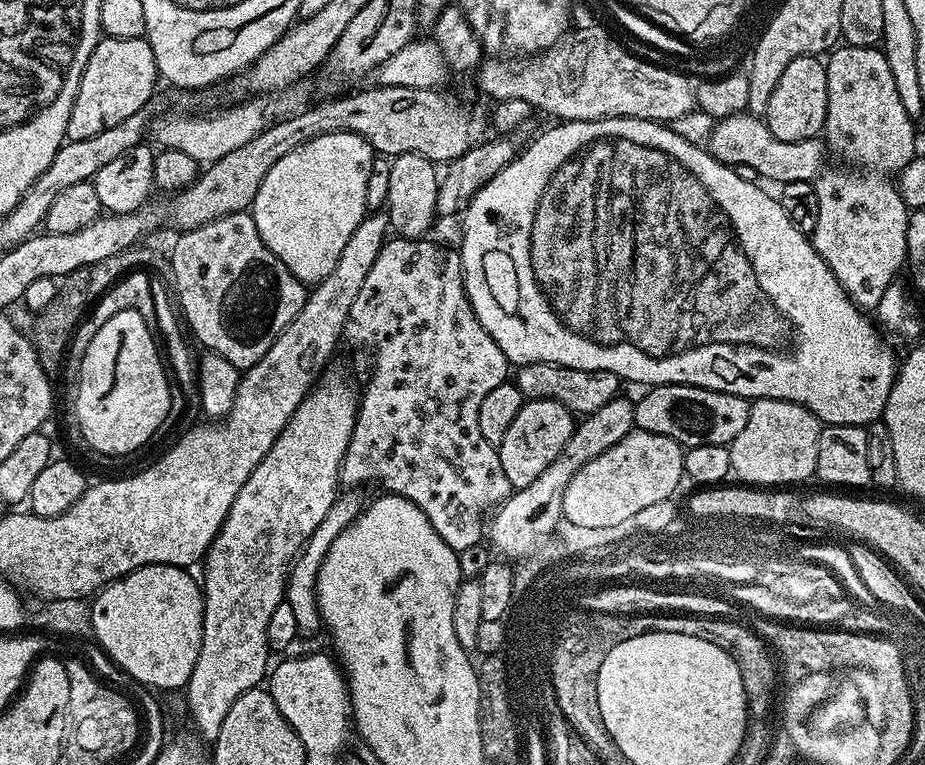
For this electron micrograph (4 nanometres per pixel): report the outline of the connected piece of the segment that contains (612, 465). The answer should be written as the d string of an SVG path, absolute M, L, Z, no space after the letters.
M634 430L622 438L606 454L598 454L574 478L570 478L570 486L566 486L562 498L563 519L574 526L600 526L605 530L616 530L620 522L632 520L638 510L646 510L646 506L654 506L654 502L662 502L673 495L672 491L679 486L684 475L685 449L678 442L666 438L662 434L650 434Z

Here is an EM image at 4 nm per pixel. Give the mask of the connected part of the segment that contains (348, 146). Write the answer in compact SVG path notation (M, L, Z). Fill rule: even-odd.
M327 132L318 138L306 141L305 144L298 145L294 150L290 150L290 154L278 158L278 162L274 162L274 166L270 166L270 170L254 198L250 214L254 218L254 226L258 230L262 242L266 242L268 249L286 265L290 270L290 274L294 274L294 278L303 280L305 285L315 286L319 284L321 280L327 278L330 270L334 270L334 266L338 263L338 258L346 246L346 241L350 239L350 234L354 234L354 229L358 227L358 222L362 222L369 211L369 206L366 202L366 182L370 179L370 166L373 159L372 148L358 134L353 132Z

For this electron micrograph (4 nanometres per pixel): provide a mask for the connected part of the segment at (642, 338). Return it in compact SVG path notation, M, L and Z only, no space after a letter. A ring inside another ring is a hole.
M602 118L601 120L565 120L553 123L553 128L548 128L540 137L529 139L526 147L519 156L515 156L509 164L486 186L482 186L472 196L472 201L462 213L464 225L460 228L460 244L458 251L462 262L462 274L464 275L464 289L468 295L470 306L482 322L486 334L498 342L498 350L508 360L509 365L519 366L521 364L559 364L562 368L585 368L588 372L609 372L620 377L621 381L632 384L644 384L643 386L655 386L657 384L689 384L690 386L702 386L710 390L718 390L726 394L743 396L749 402L757 400L785 400L794 402L806 410L810 410L819 418L821 425L829 424L858 424L867 426L881 419L884 415L886 398L890 398L890 390L896 381L898 371L898 356L892 353L892 348L880 337L881 329L874 323L871 315L865 314L852 299L846 294L844 287L834 278L830 266L814 250L811 239L805 233L799 232L786 218L786 210L782 210L779 199L775 195L767 196L760 189L759 183L751 184L739 179L732 166L723 164L720 160L715 160L707 147L699 144L691 144L685 138L680 138L678 134L669 128L664 122L655 120L639 120L638 118Z

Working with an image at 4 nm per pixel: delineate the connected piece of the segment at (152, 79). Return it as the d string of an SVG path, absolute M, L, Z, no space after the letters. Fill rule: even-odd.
M104 36L94 46L90 54L90 62L86 62L86 70L82 74L82 82L78 82L78 94L74 98L74 110L70 110L70 122L66 126L68 140L94 138L94 134L102 134L102 130L110 130L110 126L118 126L118 122L126 122L130 114L138 114L149 106L148 99L158 85L158 73L154 62L154 50L144 36L138 38L114 38Z

